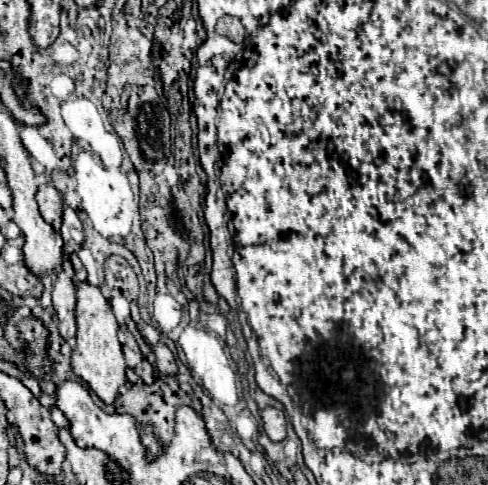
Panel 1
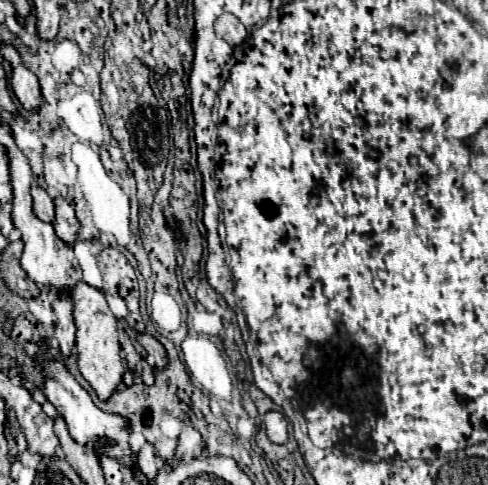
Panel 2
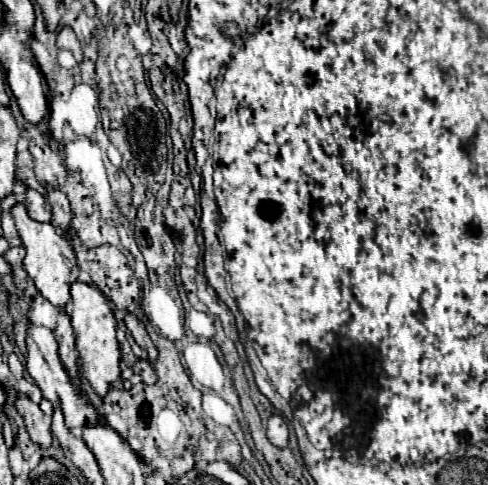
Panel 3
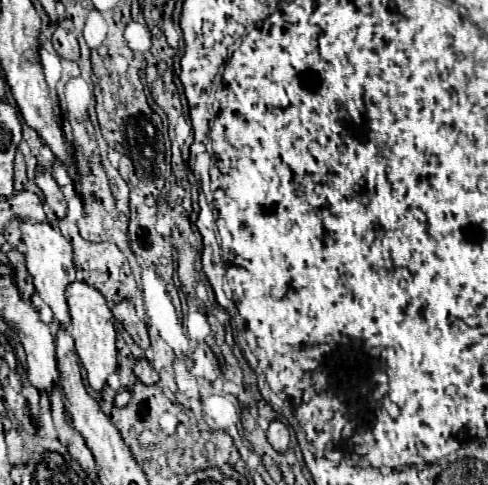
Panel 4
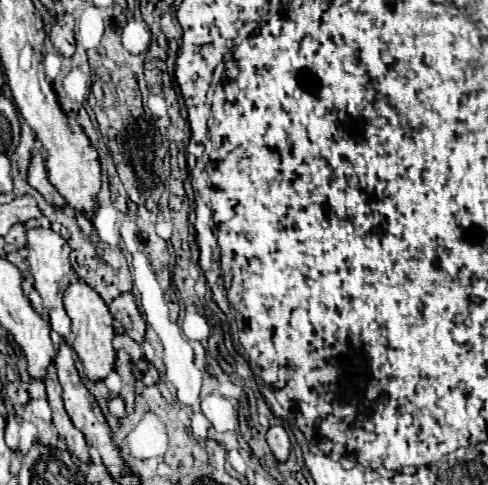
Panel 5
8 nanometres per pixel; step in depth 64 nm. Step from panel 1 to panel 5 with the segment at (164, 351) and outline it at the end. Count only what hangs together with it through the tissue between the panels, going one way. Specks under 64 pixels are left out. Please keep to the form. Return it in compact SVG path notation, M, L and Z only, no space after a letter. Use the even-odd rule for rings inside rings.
M124 294L124 296L118 296L112 304L110 304L110 314L124 326L126 334L136 340L138 344L144 342L144 334L146 334L146 322L134 302L134 296L132 294Z

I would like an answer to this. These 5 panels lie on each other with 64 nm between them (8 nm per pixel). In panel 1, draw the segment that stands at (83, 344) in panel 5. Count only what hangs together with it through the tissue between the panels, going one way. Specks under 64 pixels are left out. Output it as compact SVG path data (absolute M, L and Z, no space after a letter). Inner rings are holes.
M88 282L76 284L78 304L76 304L76 348L72 350L72 372L80 376L104 404L114 404L120 386L126 382L126 362L122 354L122 346L118 342L118 324L112 314L108 300L102 296L98 286L90 286Z

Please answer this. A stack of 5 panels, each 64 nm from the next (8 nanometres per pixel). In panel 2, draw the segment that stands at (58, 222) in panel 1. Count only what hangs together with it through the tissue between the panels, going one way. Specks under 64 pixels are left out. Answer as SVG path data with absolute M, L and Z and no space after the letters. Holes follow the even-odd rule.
M38 184L32 186L32 198L34 198L36 216L44 222L54 222L54 198Z

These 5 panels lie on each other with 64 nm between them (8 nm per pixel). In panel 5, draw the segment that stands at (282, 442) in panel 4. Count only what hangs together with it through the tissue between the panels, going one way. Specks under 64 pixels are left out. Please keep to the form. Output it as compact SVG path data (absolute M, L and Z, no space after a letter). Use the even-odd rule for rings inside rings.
M272 426L266 434L266 440L276 460L286 462L288 452L290 452L290 440L288 440L288 432L284 430L284 426Z

